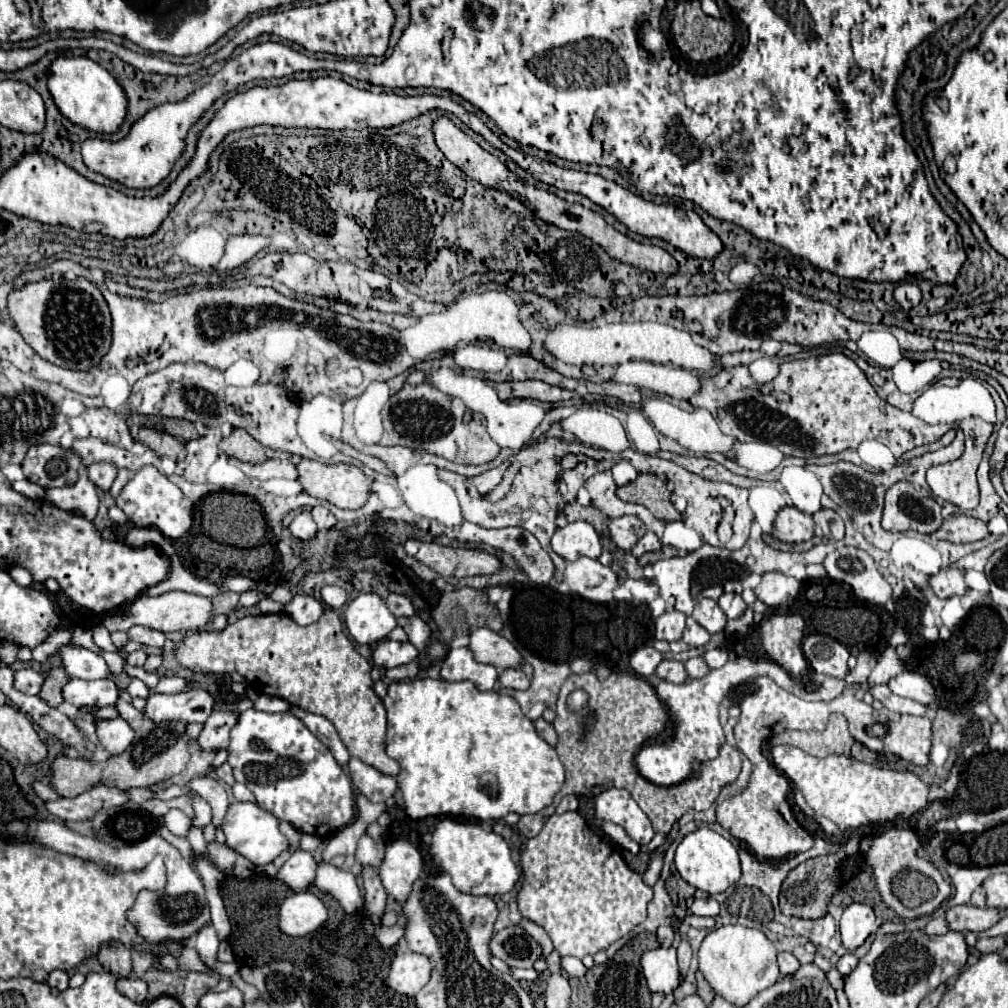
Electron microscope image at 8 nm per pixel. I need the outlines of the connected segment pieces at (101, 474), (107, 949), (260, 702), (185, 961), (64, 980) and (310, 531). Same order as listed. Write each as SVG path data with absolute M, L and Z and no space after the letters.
M98 462L98 464L92 464L88 468L88 478L100 488L100 490L110 490L114 478L116 478L116 472L118 468L114 464L108 464L108 462Z
M110 942L110 944L102 944L98 950L98 958L100 962L118 976L130 976L132 972L132 958L130 958L130 950L122 944L122 942Z
M258 696L258 700L254 702L256 710L264 710L264 712L286 712L290 708L290 704L278 696Z
M184 950L180 958L180 968L182 970L194 970L194 972L206 972L206 966L198 958L196 950Z
M52 970L48 974L48 980L46 980L50 986L58 988L58 990L66 990L68 988L68 974L62 972L62 970Z
M300 512L288 526L288 530L292 532L294 538L300 540L310 540L316 536L316 522L312 520L310 512Z

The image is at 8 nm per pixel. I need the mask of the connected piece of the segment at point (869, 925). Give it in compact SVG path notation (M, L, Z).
M850 904L840 918L842 946L850 952L862 946L864 940L876 930L878 930L878 924L876 924L874 910L866 904Z

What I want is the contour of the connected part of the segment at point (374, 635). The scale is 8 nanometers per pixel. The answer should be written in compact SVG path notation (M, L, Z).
M358 594L344 612L344 622L350 636L358 644L372 644L374 640L386 638L394 626L396 618L386 608L378 594Z

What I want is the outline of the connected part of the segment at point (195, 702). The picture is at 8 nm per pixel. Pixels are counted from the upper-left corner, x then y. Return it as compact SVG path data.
M190 688L182 694L150 694L142 710L152 722L204 722L214 708L214 698L202 688Z

